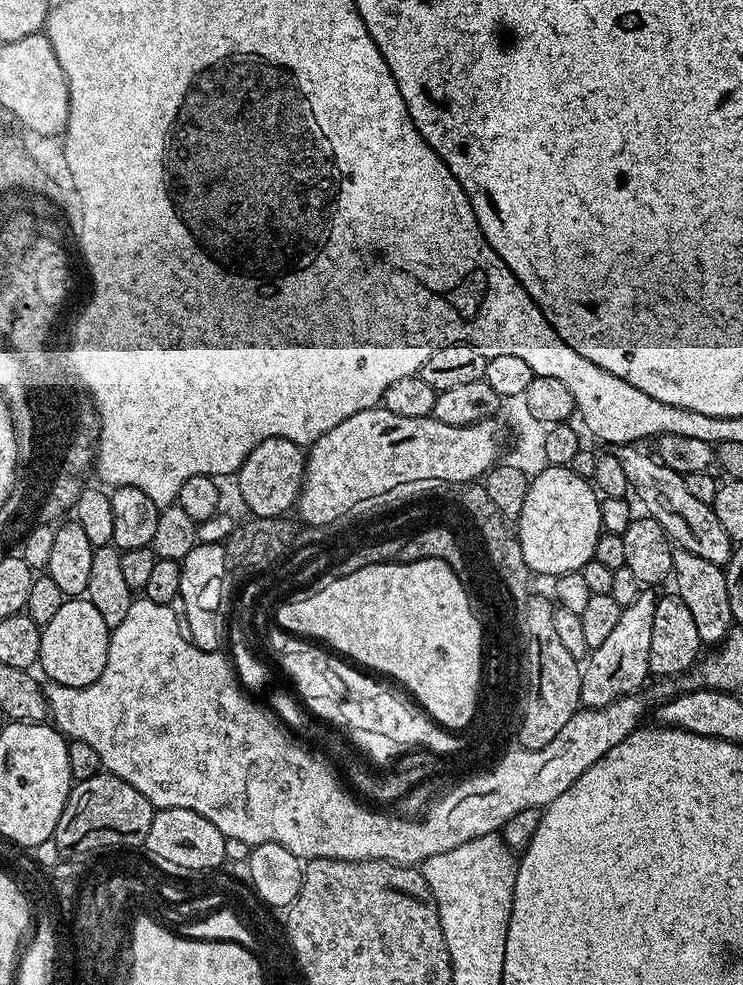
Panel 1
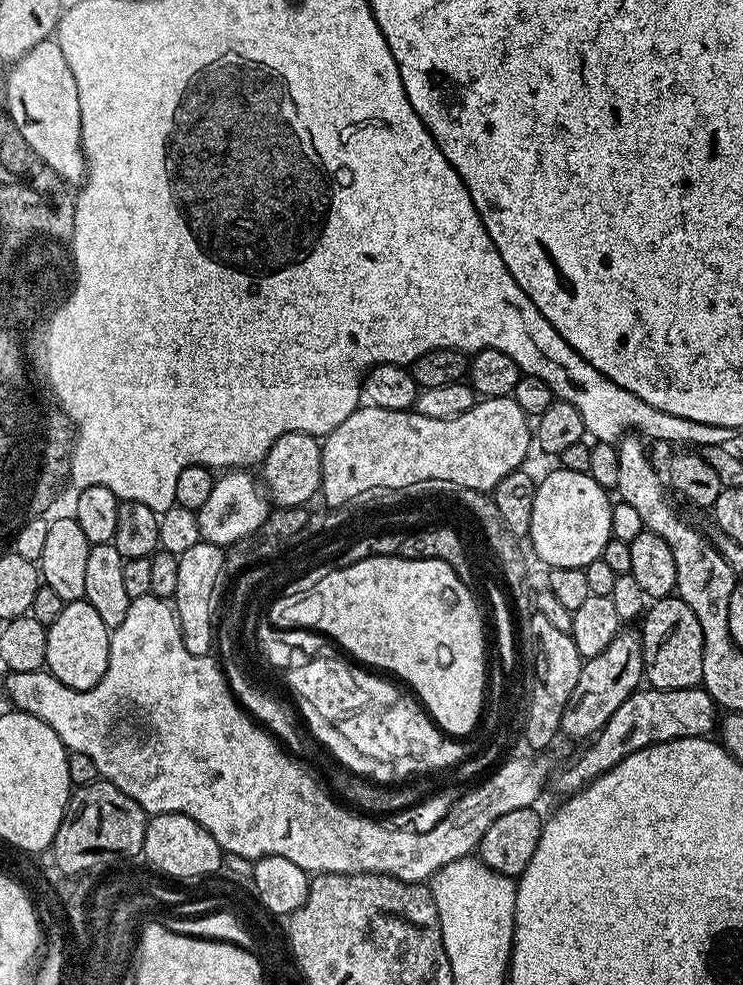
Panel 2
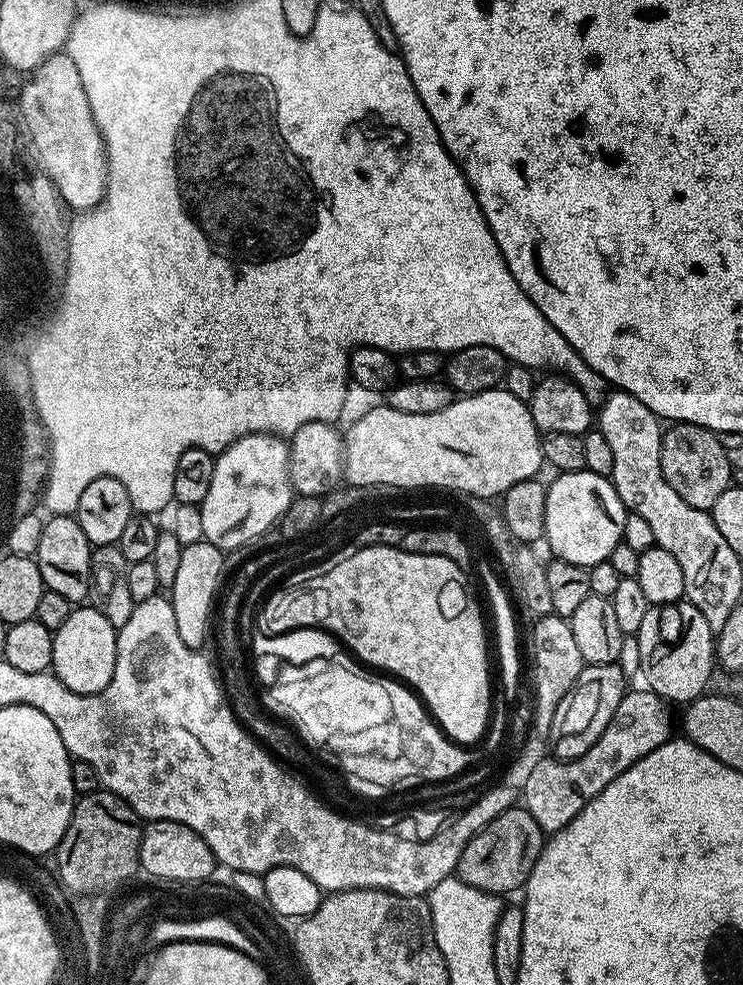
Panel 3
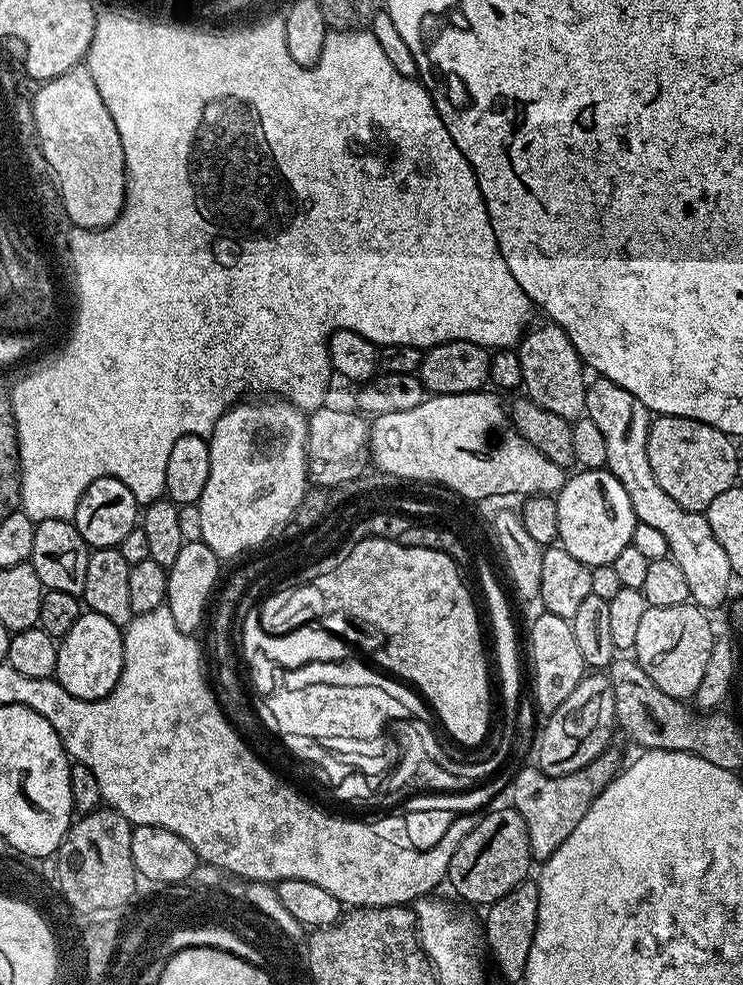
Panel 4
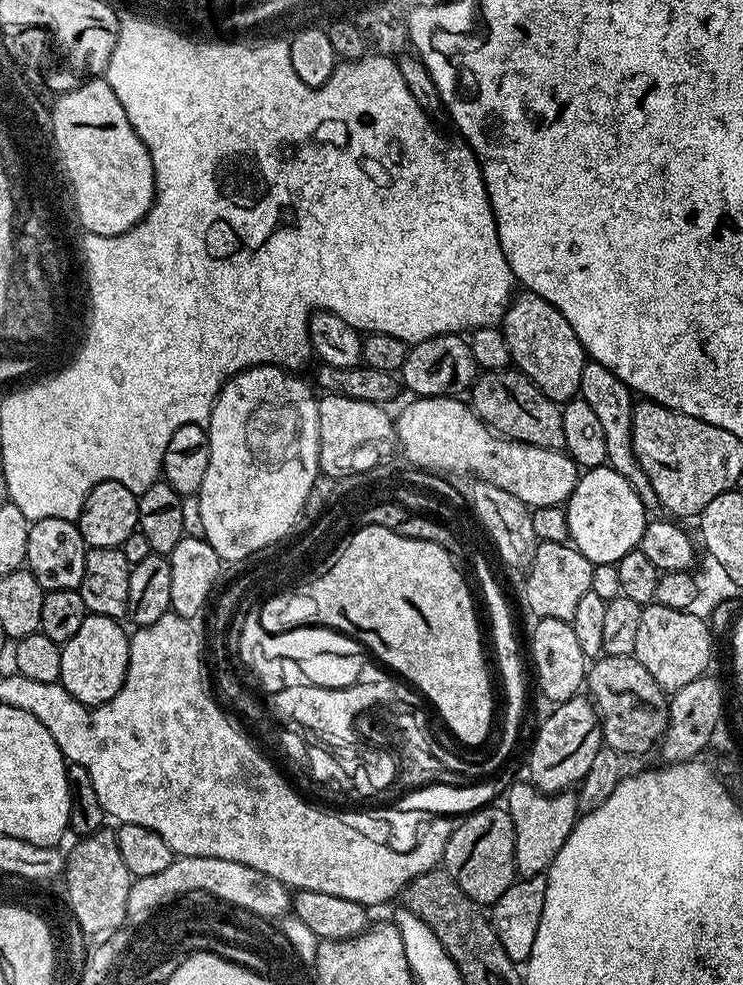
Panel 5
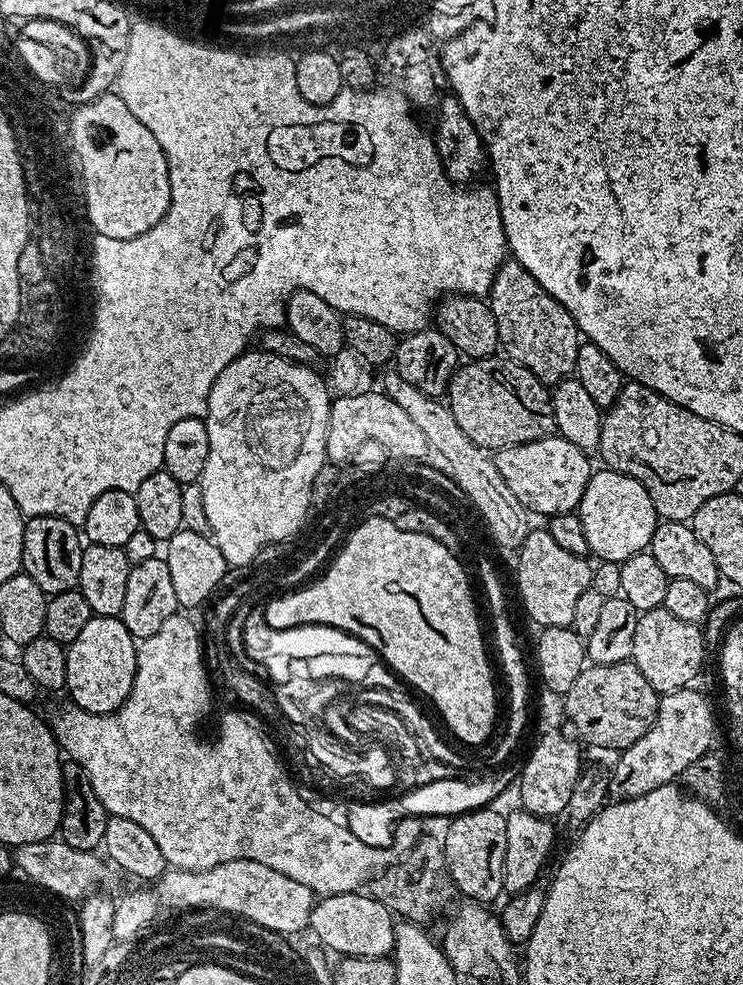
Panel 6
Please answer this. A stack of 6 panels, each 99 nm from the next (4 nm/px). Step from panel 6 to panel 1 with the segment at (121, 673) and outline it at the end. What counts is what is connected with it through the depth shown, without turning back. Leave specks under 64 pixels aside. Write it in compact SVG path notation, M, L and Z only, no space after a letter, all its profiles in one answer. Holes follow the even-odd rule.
M87 598L65 599L62 610L58 610L58 614L54 614L54 618L50 618L50 622L43 625L40 633L39 671L44 671L49 676L47 679L54 684L71 688L90 686L90 682L94 682L106 666L109 635L110 629L106 626L106 622L102 622L102 614L98 614L98 610L94 610L94 606Z

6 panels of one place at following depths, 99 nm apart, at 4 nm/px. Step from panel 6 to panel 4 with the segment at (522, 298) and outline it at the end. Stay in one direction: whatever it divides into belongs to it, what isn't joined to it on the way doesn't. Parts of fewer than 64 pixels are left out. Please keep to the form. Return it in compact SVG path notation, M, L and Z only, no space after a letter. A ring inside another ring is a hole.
M551 322L543 323L533 323L518 345L524 379L522 388L528 391L525 392L527 399L542 406L542 410L550 410L550 414L558 414L558 418L566 418L571 422L585 415L584 403L589 386L589 381L584 380L586 365L559 326Z

